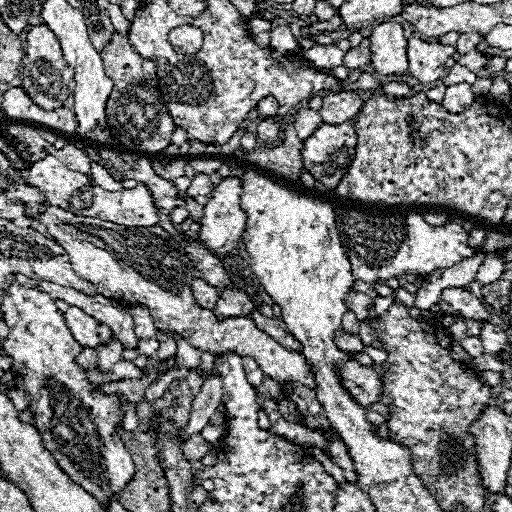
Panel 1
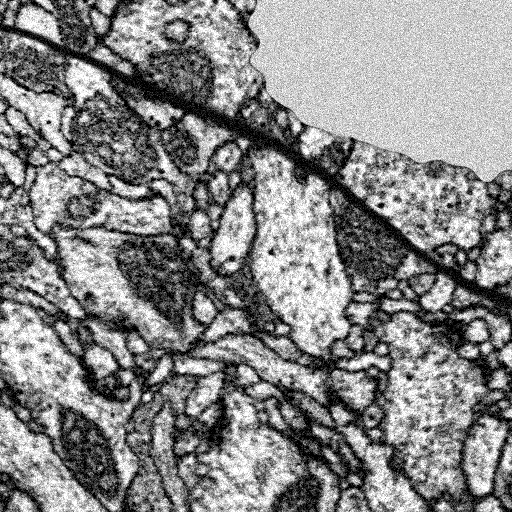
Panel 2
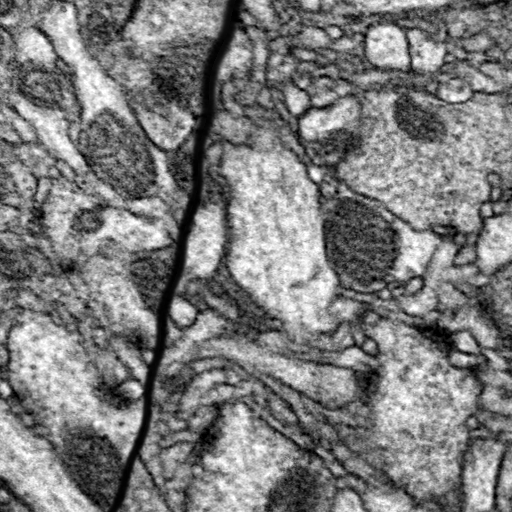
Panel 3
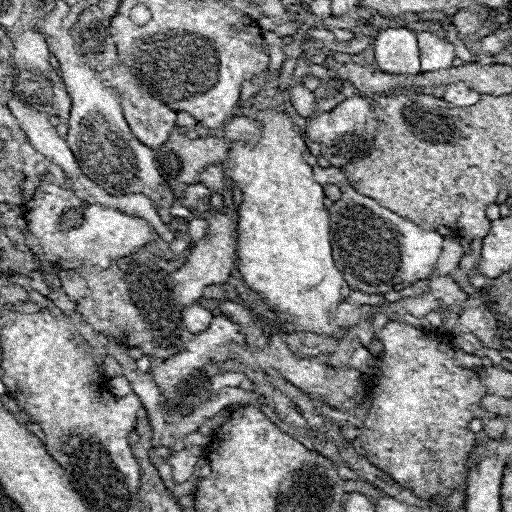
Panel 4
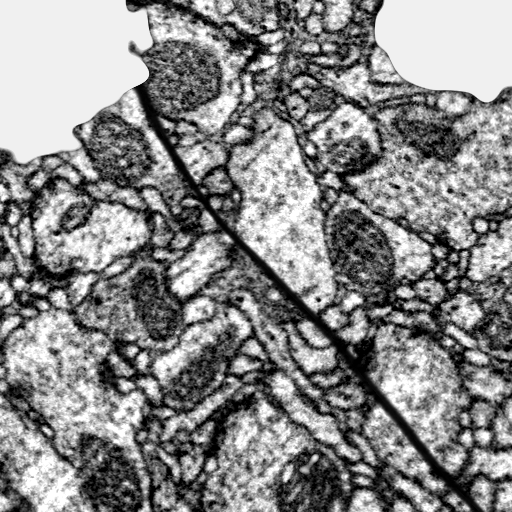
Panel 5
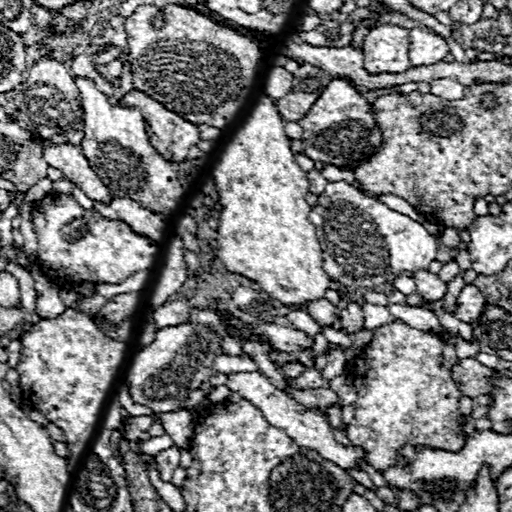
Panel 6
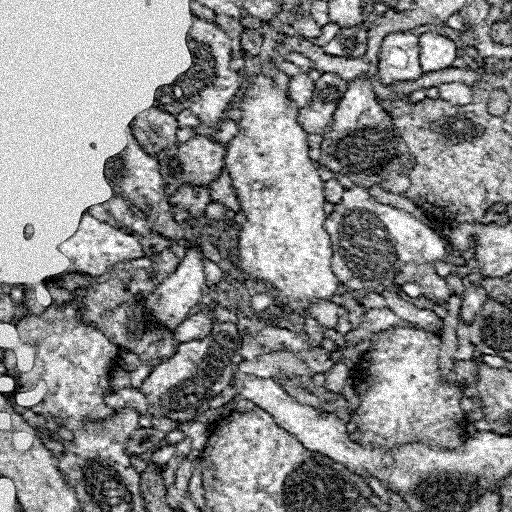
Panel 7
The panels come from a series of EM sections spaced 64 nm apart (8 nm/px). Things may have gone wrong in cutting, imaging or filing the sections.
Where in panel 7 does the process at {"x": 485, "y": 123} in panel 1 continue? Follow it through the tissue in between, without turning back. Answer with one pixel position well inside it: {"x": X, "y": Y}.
{"x": 467, "y": 161}

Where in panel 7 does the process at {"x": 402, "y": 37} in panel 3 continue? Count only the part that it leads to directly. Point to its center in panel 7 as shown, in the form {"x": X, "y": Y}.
{"x": 399, "y": 62}

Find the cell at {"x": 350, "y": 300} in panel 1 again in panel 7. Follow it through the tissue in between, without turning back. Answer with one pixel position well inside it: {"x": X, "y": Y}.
{"x": 325, "y": 313}

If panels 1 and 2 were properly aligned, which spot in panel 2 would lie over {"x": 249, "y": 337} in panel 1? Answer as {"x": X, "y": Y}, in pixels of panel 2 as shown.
{"x": 247, "y": 349}

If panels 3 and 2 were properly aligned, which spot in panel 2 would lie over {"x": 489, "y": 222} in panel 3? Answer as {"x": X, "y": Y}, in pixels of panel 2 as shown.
{"x": 489, "y": 238}

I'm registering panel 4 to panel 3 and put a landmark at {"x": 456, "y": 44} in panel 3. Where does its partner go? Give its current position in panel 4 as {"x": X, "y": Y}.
{"x": 465, "y": 47}

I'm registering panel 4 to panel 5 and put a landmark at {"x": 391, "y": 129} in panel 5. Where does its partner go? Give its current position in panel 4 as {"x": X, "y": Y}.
{"x": 398, "y": 119}

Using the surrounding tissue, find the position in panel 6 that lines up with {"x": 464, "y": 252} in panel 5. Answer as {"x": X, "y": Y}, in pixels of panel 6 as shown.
{"x": 466, "y": 239}

